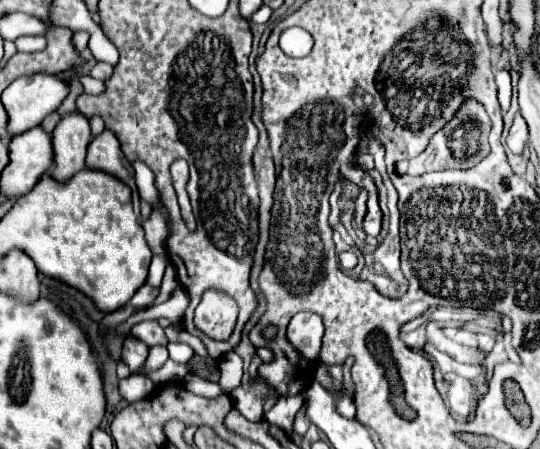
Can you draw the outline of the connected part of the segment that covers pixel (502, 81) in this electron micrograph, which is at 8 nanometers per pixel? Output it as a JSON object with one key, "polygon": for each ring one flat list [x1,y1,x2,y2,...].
{"polygon":[[497,68,495,70,495,80,497,80,497,88,499,88,501,110,507,112,509,102,511,102,511,78,509,78,509,72,505,68]]}

